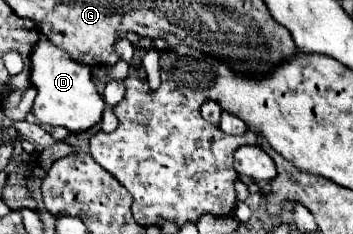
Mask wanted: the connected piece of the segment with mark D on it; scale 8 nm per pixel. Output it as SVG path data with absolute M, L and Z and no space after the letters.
M42 39L32 53L32 83L38 87L38 97L34 101L32 113L42 125L62 125L72 133L86 131L102 119L106 101L98 93L90 67L72 61L64 51L54 47L48 39Z

